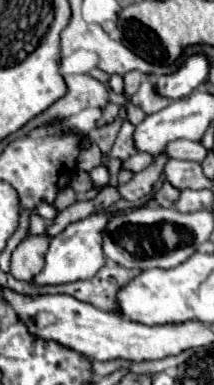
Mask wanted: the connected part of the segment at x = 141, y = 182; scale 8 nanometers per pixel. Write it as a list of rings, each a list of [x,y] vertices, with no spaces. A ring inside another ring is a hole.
[[[161,154],[155,164],[151,164],[149,168],[145,168],[143,172],[137,172],[127,184],[119,186],[119,194],[123,200],[139,200],[143,196],[147,196],[153,188],[153,184],[161,178],[163,174],[163,166],[167,162],[167,156]]]

